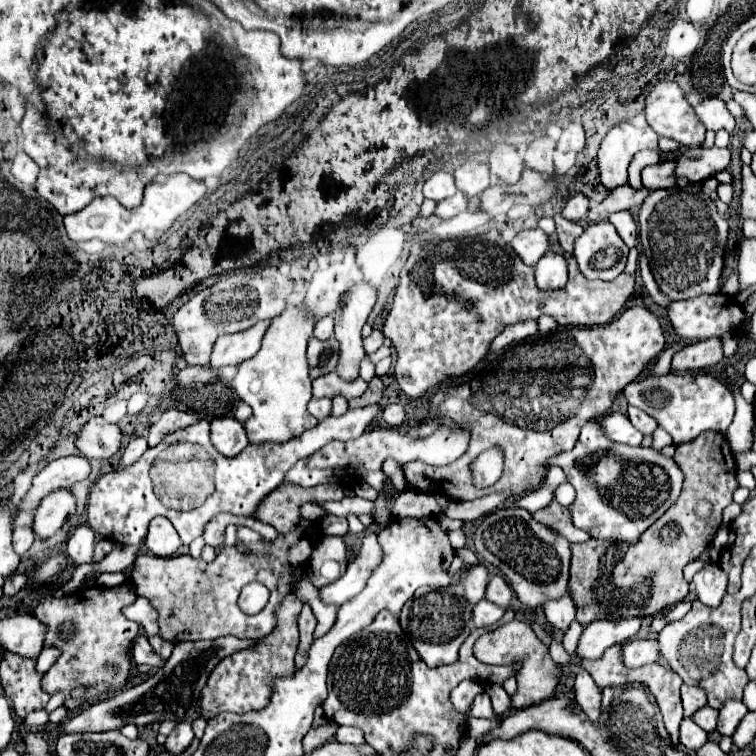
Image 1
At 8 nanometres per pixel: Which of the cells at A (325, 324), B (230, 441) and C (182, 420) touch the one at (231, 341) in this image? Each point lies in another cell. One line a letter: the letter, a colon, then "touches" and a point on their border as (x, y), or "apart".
A: apart
B: apart
C: apart

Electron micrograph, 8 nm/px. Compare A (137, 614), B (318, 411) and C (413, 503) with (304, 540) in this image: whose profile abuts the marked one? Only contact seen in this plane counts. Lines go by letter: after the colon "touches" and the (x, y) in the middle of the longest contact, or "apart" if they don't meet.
A: touches (154, 609)
B: apart
C: apart

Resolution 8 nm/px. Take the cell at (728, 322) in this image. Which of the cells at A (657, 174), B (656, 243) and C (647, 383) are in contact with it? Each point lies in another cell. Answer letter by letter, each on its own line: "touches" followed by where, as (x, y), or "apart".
A: apart
B: touches (696, 296)
C: apart

